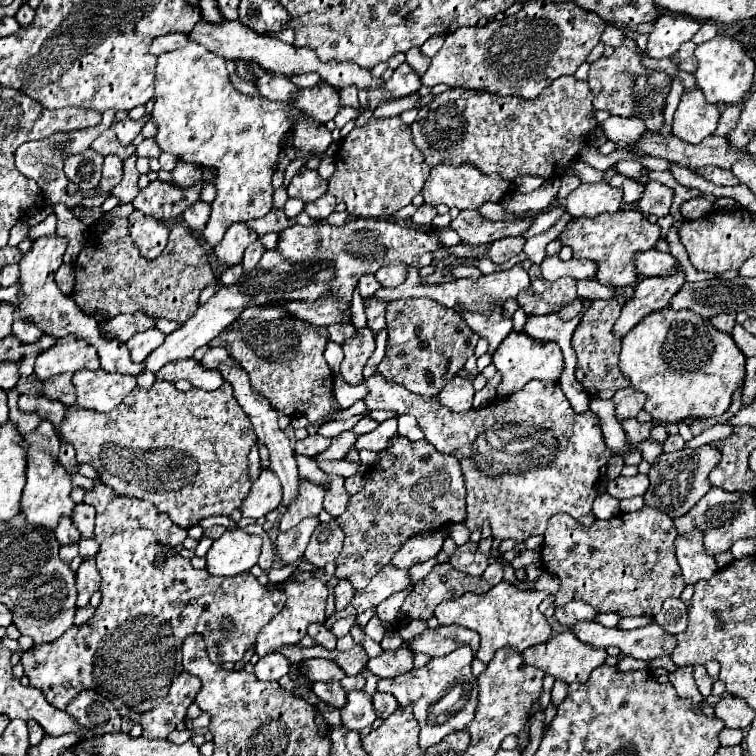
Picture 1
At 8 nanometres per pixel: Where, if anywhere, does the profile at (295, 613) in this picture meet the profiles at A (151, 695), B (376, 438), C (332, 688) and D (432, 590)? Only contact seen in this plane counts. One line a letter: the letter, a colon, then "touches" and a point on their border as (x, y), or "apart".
A: touches (271, 619)
B: apart
C: apart
D: apart

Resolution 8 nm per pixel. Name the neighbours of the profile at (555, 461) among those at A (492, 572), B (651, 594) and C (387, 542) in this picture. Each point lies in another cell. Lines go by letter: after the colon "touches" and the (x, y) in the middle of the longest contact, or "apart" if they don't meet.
A: apart
B: touches (571, 517)
C: touches (461, 471)

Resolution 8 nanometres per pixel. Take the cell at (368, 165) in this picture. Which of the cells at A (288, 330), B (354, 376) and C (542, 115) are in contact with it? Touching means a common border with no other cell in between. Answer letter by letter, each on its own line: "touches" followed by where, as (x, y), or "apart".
A: apart
B: apart
C: touches (417, 148)

